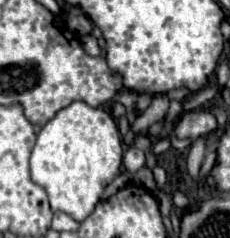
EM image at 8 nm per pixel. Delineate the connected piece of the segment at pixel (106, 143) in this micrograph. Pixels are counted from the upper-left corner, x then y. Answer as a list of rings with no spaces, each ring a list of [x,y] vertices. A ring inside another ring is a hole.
[[[72,102],[58,110],[38,132],[30,156],[30,172],[32,180],[48,192],[52,212],[60,210],[82,222],[100,202],[104,188],[120,174],[122,154],[122,138],[114,116],[104,108]]]

